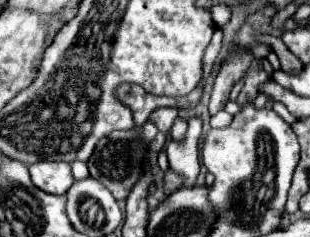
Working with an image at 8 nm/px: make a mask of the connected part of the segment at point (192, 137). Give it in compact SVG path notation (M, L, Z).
M190 118L188 120L188 132L182 142L168 142L168 162L170 170L174 170L178 176L182 176L180 188L194 188L198 172L200 172L200 160L198 160L198 144L202 138L202 120Z

